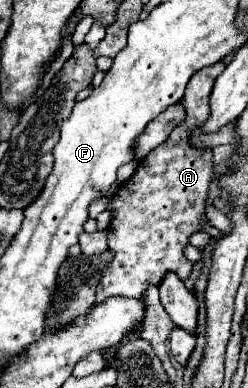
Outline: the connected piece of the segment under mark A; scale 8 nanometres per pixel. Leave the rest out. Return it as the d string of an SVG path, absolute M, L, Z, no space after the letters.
M217 62L211 68L197 70L193 78L187 84L187 92L181 98L181 104L185 106L185 120L181 126L177 126L169 138L157 146L153 152L147 154L147 158L137 166L135 174L121 184L121 188L109 198L111 210L111 224L109 224L109 250L113 252L113 260L107 264L107 270L103 272L99 284L97 284L97 302L103 302L109 296L127 296L127 298L139 298L145 300L145 292L149 286L159 286L165 278L165 272L177 274L181 280L187 280L193 262L185 258L185 248L189 244L189 236L193 232L201 232L209 218L205 214L205 200L209 192L209 184L213 178L213 154L211 150L199 150L189 142L189 136L195 128L201 128L205 124L205 118L209 118L209 92L213 88L213 80L223 72L225 64Z

